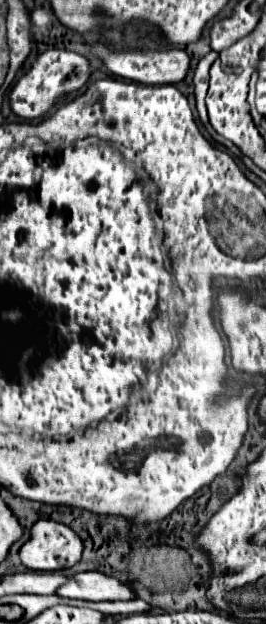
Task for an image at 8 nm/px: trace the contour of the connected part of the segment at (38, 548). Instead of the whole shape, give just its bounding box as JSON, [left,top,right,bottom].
[18,519,82,571]

